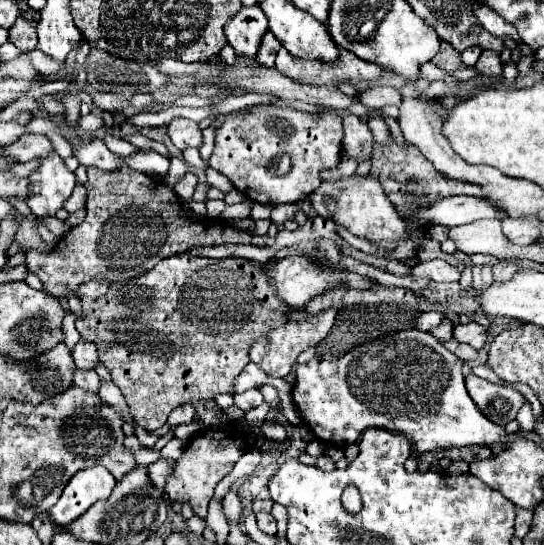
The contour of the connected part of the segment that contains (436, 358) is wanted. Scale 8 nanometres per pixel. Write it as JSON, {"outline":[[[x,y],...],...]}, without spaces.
{"outline":[[[402,330],[402,332],[396,332],[396,334],[388,334],[384,338],[378,338],[374,342],[368,342],[368,344],[362,344],[354,350],[350,350],[348,354],[336,358],[336,356],[324,356],[324,358],[312,358],[308,364],[304,366],[298,366],[296,370],[296,384],[292,388],[292,398],[294,398],[294,404],[298,408],[298,412],[302,414],[302,420],[304,424],[312,430],[312,434],[324,442],[324,444],[330,444],[330,446],[348,446],[348,444],[354,444],[360,434],[368,428],[384,428],[384,430],[390,430],[390,432],[398,432],[398,434],[404,434],[412,446],[414,446],[414,452],[416,454],[426,454],[426,452],[434,452],[434,450],[446,450],[446,448],[462,448],[462,446],[496,446],[496,444],[504,444],[508,440],[508,432],[506,428],[490,422],[480,410],[478,406],[474,404],[474,400],[470,398],[466,386],[464,386],[464,376],[462,376],[462,360],[456,358],[454,354],[450,354],[450,350],[446,350],[430,332],[420,332],[420,330]]]}

